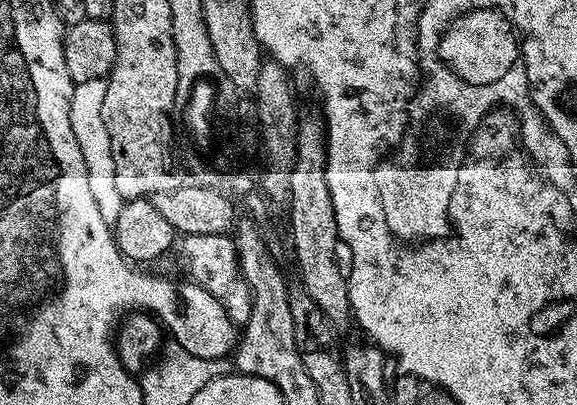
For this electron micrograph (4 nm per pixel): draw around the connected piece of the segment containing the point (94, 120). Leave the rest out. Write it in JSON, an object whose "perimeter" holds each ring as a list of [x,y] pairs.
{"perimeter":[[[103,78],[76,84],[69,106],[69,122],[73,126],[73,138],[77,138],[77,146],[81,146],[81,154],[85,157],[85,166],[89,170],[89,191],[93,193],[93,202],[97,202],[97,211],[101,213],[101,218],[114,226],[117,214],[121,214],[125,202],[117,191],[113,146],[109,146],[109,130],[105,130],[105,118],[101,114],[101,106],[105,106],[106,89],[107,81]]]}

